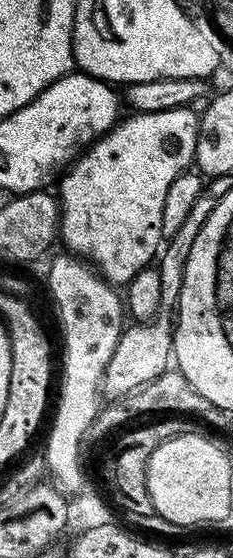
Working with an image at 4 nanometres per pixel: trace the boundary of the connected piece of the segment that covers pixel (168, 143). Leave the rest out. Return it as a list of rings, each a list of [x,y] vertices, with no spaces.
[[[177,106],[166,112],[134,112],[129,115],[131,118],[123,117],[108,133],[91,142],[57,183],[60,238],[66,241],[65,249],[92,264],[93,269],[115,287],[125,287],[141,270],[147,269],[163,245],[162,213],[168,188],[172,188],[172,182],[187,173],[194,162],[200,118],[192,111],[190,106]]]

